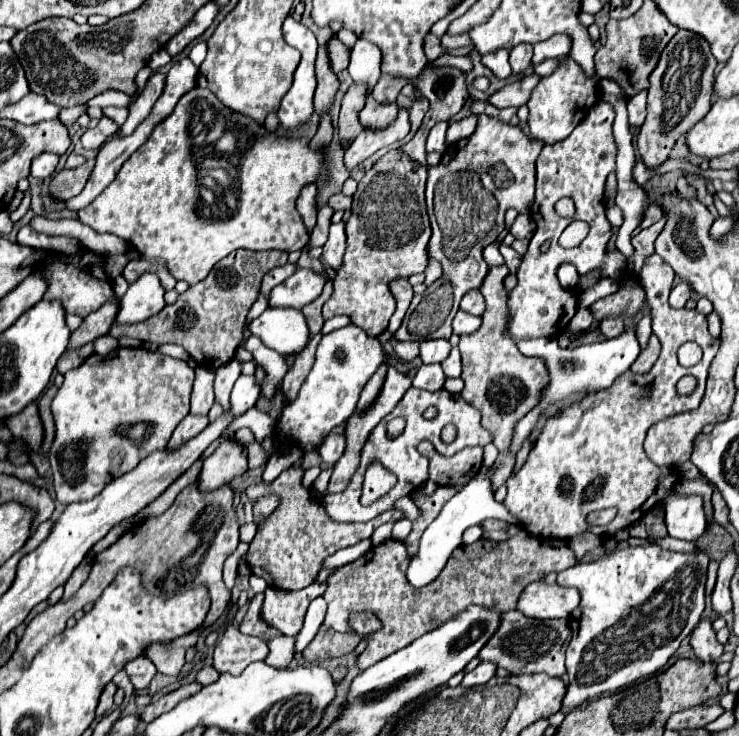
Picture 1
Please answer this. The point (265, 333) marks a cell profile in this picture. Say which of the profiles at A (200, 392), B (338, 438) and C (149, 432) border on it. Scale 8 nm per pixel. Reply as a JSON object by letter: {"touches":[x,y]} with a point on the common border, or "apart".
{"A":"apart","B":"apart","C":"apart"}

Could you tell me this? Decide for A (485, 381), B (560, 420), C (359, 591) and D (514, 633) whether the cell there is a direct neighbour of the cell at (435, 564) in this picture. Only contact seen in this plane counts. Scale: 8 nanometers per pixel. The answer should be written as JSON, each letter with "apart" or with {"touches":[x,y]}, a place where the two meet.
{"A":{"touches":[490,480]},"B":{"touches":[513,515]},"C":{"touches":[431,581]},"D":"apart"}

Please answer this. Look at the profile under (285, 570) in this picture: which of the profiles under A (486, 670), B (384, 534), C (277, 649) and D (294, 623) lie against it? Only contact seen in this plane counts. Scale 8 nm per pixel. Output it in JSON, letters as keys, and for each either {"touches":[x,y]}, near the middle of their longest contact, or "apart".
{"A":"apart","B":{"touches":[380,525]},"C":"apart","D":{"touches":[291,590]}}

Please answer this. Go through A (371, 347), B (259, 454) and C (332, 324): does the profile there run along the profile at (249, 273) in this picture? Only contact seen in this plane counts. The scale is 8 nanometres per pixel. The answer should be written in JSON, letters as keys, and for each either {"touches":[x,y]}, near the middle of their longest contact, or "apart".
{"A":"apart","B":"apart","C":"apart"}

